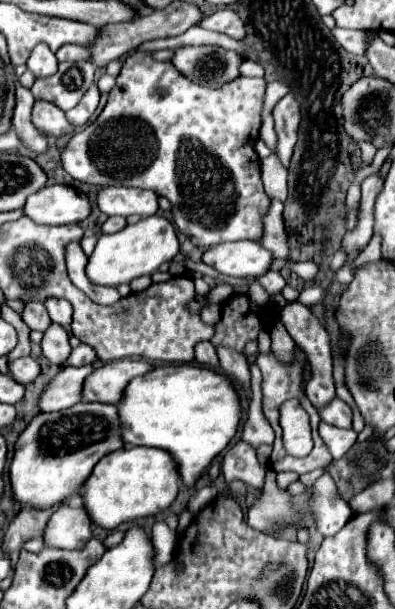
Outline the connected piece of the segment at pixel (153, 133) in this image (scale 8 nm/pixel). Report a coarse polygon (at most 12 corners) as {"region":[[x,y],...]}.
{"region":[[124,62],[64,148],[204,248],[258,240],[264,78]]}

